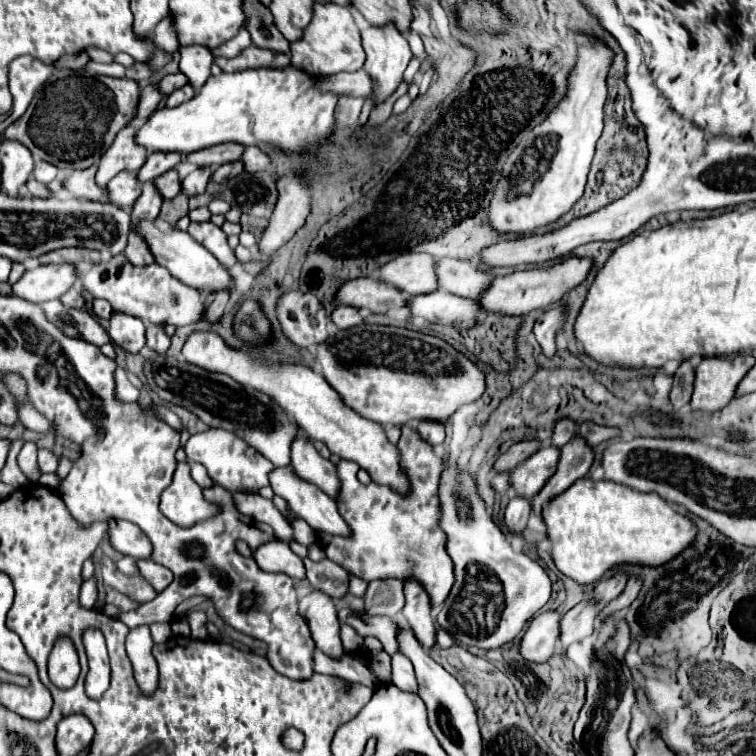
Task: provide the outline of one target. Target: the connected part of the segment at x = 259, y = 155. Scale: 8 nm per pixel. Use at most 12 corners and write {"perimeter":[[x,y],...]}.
{"perimeter":[[245,149],[243,163],[247,173],[267,169],[269,155],[265,149]]}

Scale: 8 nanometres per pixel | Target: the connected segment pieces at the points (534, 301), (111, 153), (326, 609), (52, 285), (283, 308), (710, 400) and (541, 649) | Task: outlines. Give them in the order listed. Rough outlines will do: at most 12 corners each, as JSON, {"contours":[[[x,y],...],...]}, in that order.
{"contours":[[[569,257],[497,277],[479,295],[489,313],[527,315],[559,303],[595,265]],[[121,129],[103,153],[97,185],[119,171],[139,171],[147,151],[133,141],[135,129]],[[313,589],[299,613],[323,653],[343,655],[339,611],[329,595]],[[33,265],[13,293],[31,303],[75,285],[73,265]],[[285,291],[275,305],[297,347],[327,339],[327,311],[311,295]],[[747,353],[705,357],[691,407],[727,407],[753,365]],[[545,611],[521,641],[525,659],[545,663],[557,651],[561,613]]]}

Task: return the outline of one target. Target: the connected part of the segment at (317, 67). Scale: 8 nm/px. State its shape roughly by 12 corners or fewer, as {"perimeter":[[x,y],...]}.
{"perimeter":[[315,3],[291,63],[313,77],[363,67],[347,7]]}

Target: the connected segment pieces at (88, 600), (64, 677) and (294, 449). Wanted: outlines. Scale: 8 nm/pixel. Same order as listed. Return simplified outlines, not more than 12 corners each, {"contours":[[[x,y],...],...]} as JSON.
{"contours":[[[91,577],[81,587],[81,605],[97,603],[97,579]],[[59,639],[49,655],[49,679],[73,687],[79,659],[69,639]],[[309,437],[291,443],[291,465],[301,479],[337,497],[335,465]]]}

